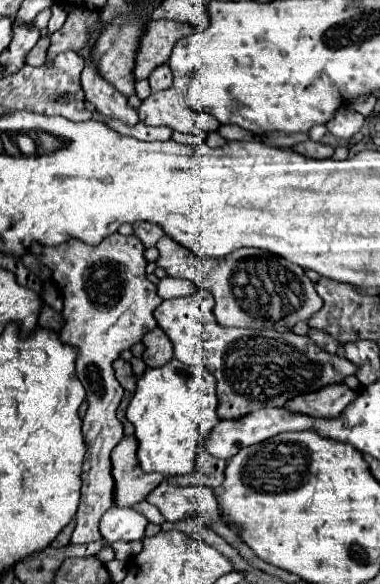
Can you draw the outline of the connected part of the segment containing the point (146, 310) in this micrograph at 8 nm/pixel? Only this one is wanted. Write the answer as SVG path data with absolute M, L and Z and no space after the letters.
M107 235L99 247L89 247L79 239L67 239L61 247L41 247L37 259L51 269L53 281L61 289L63 319L61 341L79 347L77 377L87 393L87 413L83 417L83 437L87 445L81 473L81 501L75 513L75 531L71 543L101 541L99 521L105 511L115 507L115 483L111 467L111 451L123 437L123 425L115 417L123 387L113 375L111 363L121 351L141 343L147 331L157 327L153 311L159 299L155 285L145 279L145 245L135 235Z

